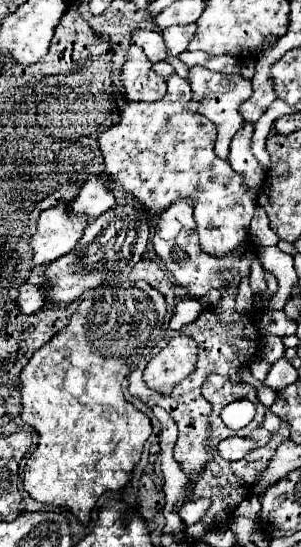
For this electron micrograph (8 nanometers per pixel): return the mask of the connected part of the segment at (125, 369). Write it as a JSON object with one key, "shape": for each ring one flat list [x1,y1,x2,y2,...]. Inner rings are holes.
{"shape":[[143,280,105,282,95,288,93,298,85,298,71,316,69,326,41,346,21,372,21,418,37,434,39,444,25,466,25,490,41,504,69,510,87,526,91,510,103,492,121,492,131,480,143,446,151,436,149,418,125,400,121,384,135,366,135,356,147,356,165,332,165,298]]}

